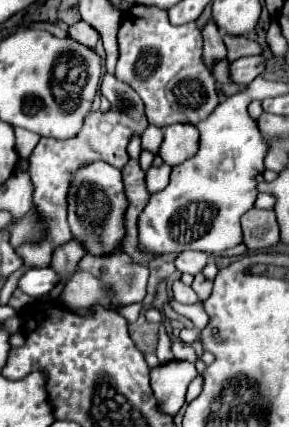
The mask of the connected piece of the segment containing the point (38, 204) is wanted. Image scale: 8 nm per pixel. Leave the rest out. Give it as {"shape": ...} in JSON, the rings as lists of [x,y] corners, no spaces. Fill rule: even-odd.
{"shape":[[[106,73],[100,85],[100,91],[112,103],[112,109],[108,113],[90,111],[90,115],[84,119],[82,131],[72,139],[58,141],[58,139],[42,137],[28,159],[30,179],[34,185],[34,207],[32,209],[38,215],[38,223],[44,235],[38,243],[22,243],[20,247],[16,247],[16,253],[22,257],[26,267],[48,267],[52,259],[52,251],[72,239],[68,223],[66,223],[66,197],[68,197],[68,187],[72,183],[72,175],[80,167],[100,161],[100,159],[108,161],[116,169],[122,169],[130,159],[126,153],[126,145],[132,133],[142,133],[148,125],[146,115],[144,115],[144,103],[130,85]]]}

